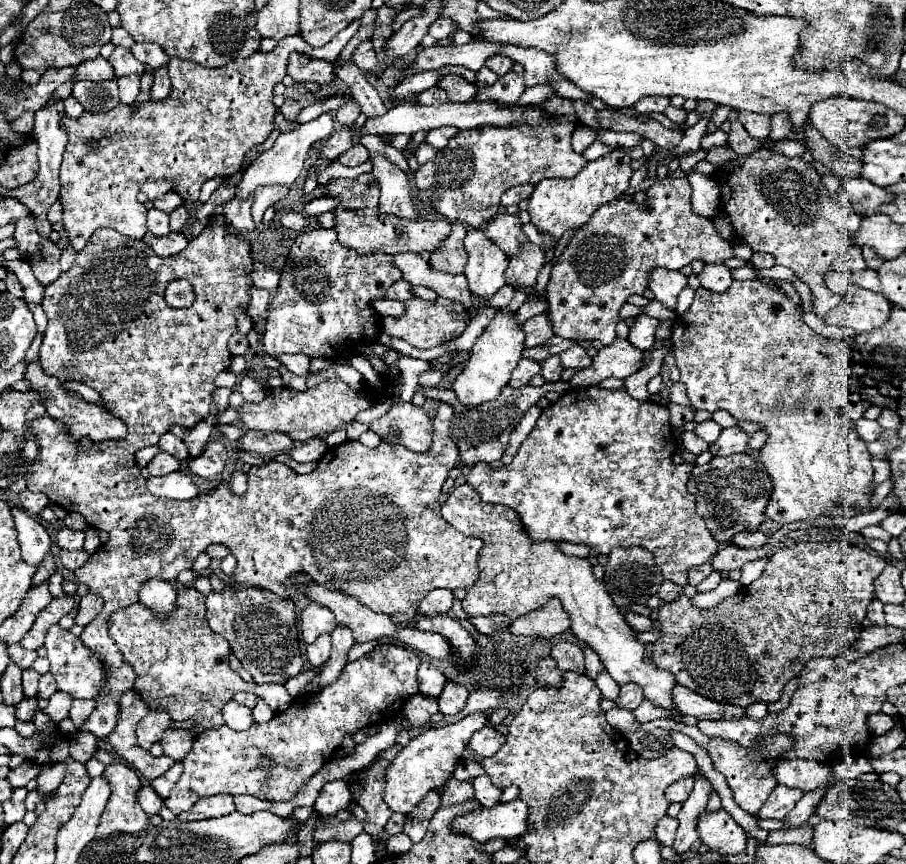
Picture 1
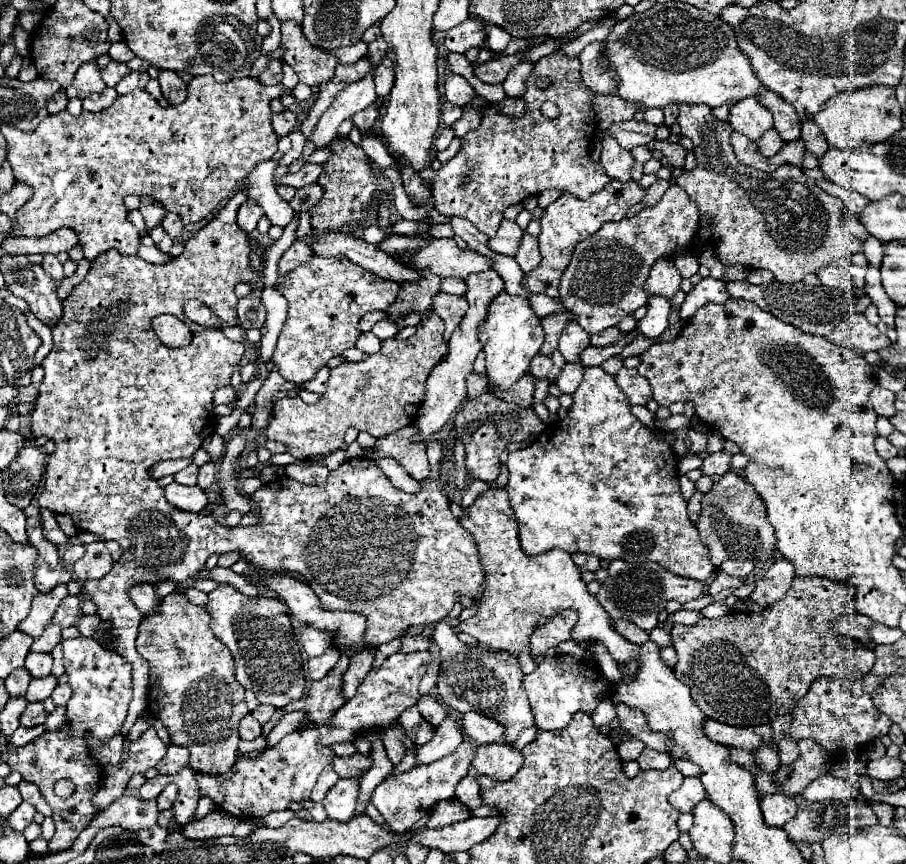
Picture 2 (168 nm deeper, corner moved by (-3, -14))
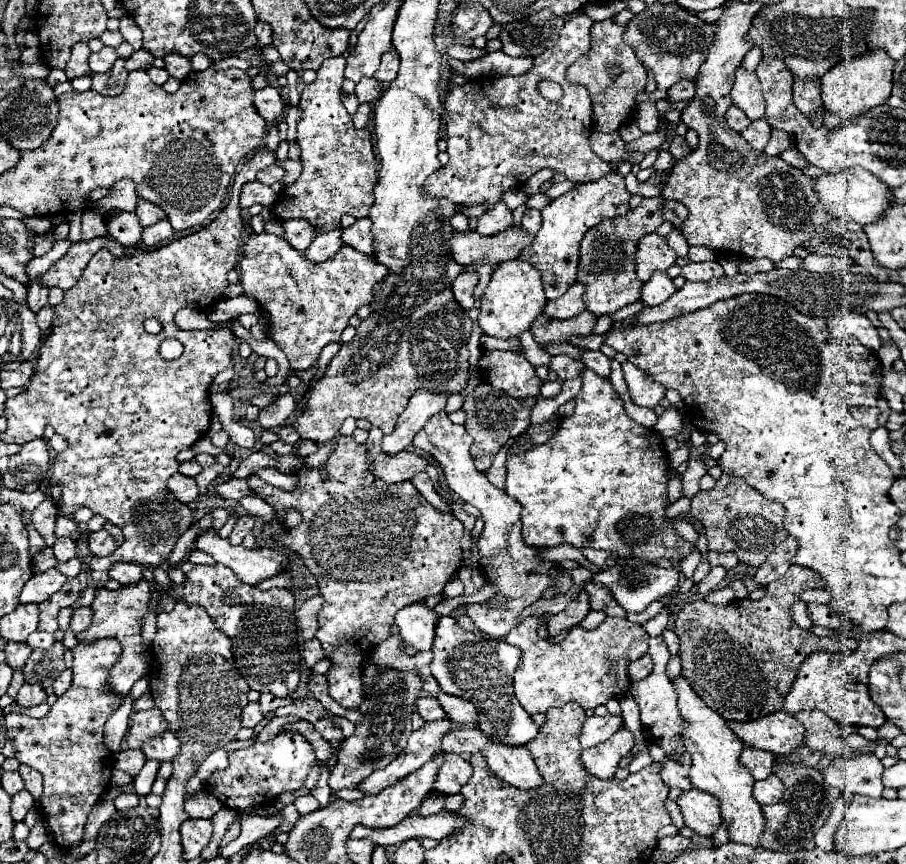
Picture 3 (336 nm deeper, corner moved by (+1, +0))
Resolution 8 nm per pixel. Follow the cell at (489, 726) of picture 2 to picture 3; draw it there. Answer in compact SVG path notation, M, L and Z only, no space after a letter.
M441 692L437 694L437 700L453 724L463 724L463 726L479 724L479 712L469 700L463 700L451 694L441 694Z

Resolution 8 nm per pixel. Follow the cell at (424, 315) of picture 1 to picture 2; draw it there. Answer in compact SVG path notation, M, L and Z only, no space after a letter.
M437 294L433 298L435 312L443 318L445 322L445 340L455 332L457 324L461 324L465 312L467 312L467 300L465 296L455 296L455 294Z

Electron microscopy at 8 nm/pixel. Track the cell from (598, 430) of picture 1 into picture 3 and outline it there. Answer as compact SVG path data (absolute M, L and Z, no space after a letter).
M583 368L581 378L583 386L575 396L575 412L569 418L561 418L553 436L545 444L531 446L529 450L519 452L513 448L507 452L505 492L523 506L523 542L539 548L561 544L571 544L575 548L589 546L617 552L625 558L643 558L647 562L659 562L665 558L671 564L679 564L693 552L693 544L687 542L667 520L669 456L663 438L625 414L623 400L611 386L609 378L603 378L589 368Z

